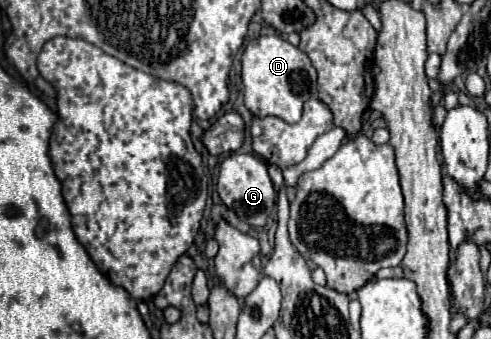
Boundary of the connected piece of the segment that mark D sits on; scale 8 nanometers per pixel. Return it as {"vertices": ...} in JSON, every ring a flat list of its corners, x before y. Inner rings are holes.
{"vertices":[[258,36,246,44,242,54,242,84,244,84,244,104,254,116,278,116,290,124,298,122,302,116,302,106,308,98,316,96,316,70,310,64,310,58,290,42,280,36]]}

